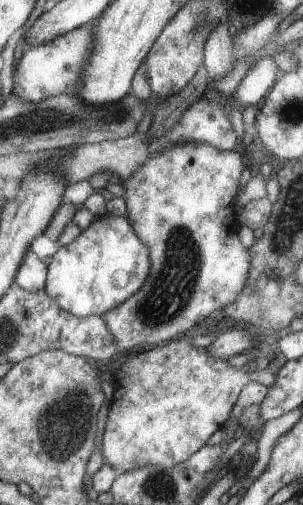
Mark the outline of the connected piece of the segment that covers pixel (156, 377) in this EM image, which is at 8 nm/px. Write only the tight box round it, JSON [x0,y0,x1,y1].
[102,337,276,474]

